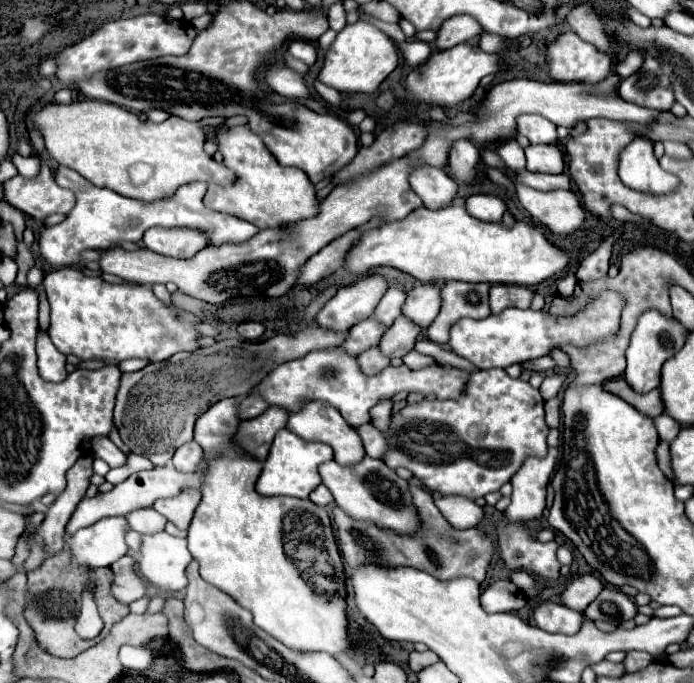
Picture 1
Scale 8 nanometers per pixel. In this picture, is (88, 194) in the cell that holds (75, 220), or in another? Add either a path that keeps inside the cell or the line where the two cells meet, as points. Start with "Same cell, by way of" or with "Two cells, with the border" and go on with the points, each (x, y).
Same cell, by way of (81, 207)

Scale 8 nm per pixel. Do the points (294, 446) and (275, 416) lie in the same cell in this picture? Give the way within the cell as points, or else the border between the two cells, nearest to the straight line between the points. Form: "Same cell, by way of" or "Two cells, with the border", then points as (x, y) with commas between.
Two cells, with the border (263, 462), (265, 462), (265, 460), (267, 459), (268, 453), (270, 452), (270, 447), (272, 447), (272, 443), (274, 442), (277, 432), (287, 428)

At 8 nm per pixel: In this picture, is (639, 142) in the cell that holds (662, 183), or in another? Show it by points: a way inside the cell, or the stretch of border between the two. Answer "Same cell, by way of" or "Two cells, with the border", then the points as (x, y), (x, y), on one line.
Same cell, by way of (653, 171)

